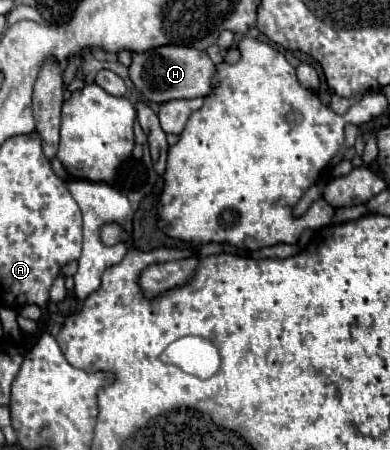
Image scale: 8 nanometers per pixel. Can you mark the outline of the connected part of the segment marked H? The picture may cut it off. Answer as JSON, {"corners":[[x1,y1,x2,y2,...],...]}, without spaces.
{"corners":[[160,46,142,54,134,54,128,74,144,102,164,104,180,98,208,96,214,90,212,80,216,74,216,66,206,52,200,52,192,46]]}

